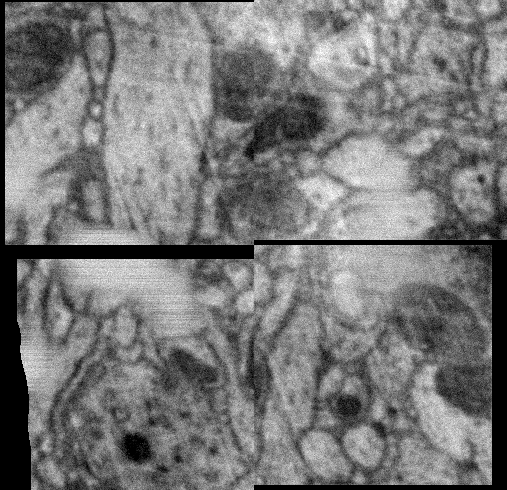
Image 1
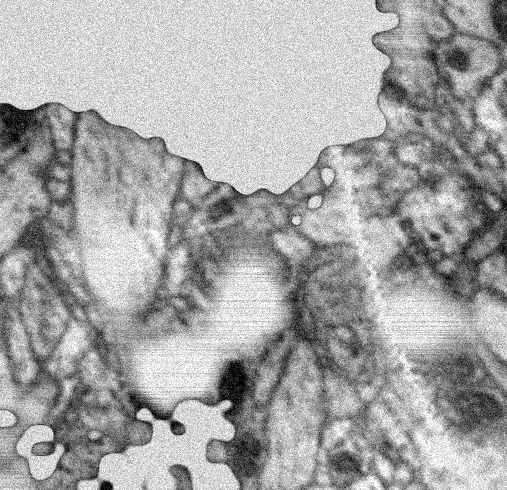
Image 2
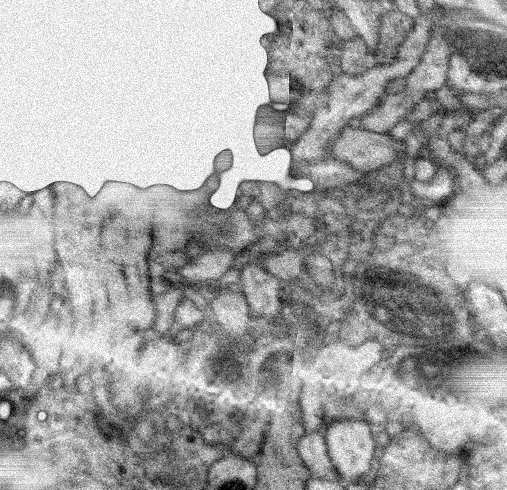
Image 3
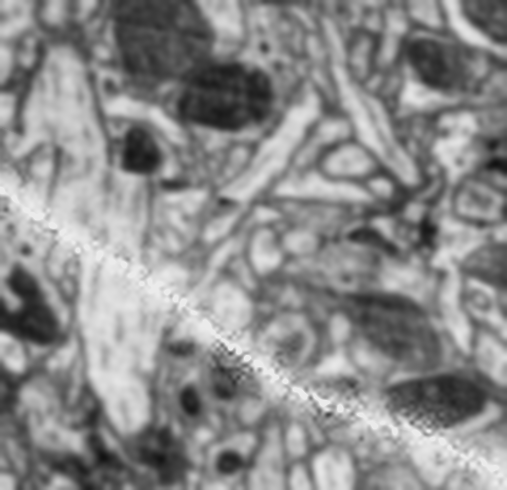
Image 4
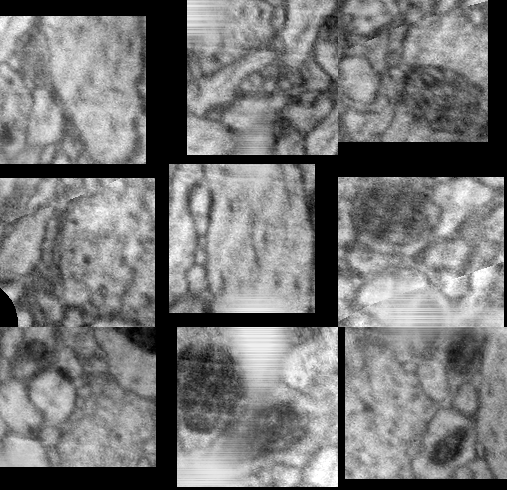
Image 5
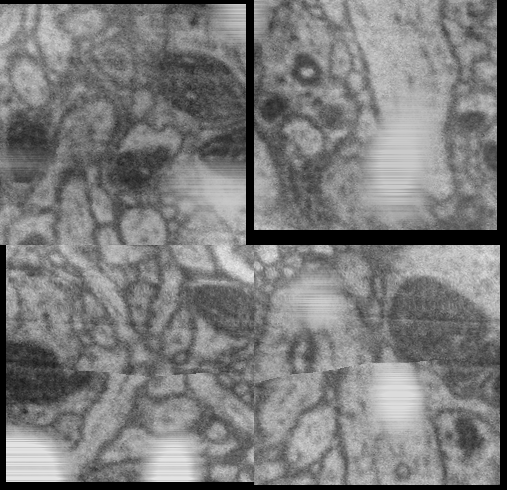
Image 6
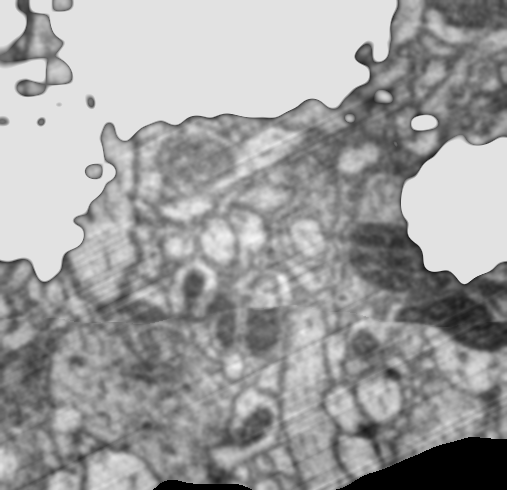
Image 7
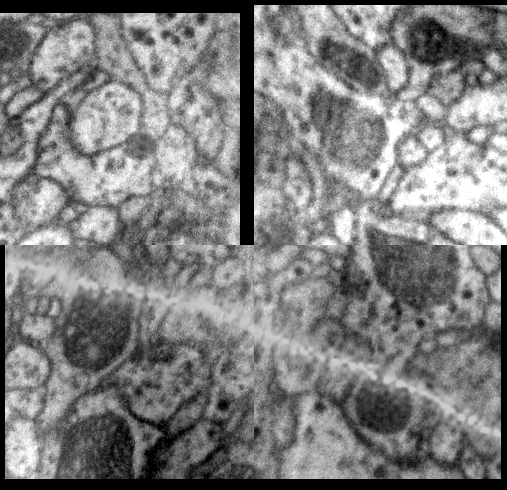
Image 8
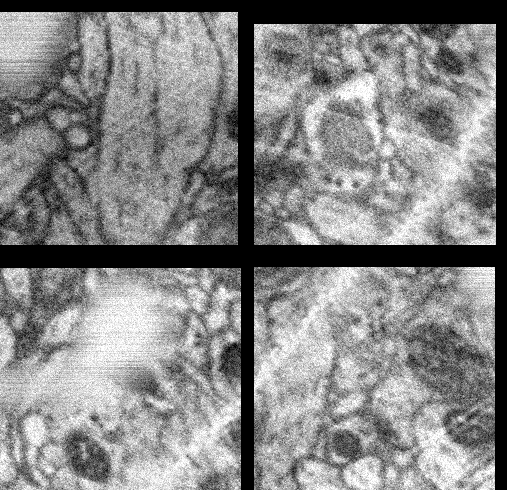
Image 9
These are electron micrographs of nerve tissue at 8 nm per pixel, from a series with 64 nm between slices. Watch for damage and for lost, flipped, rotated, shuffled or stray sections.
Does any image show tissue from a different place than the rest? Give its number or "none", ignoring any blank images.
8

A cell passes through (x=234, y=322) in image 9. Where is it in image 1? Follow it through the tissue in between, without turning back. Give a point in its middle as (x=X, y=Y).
(x=256, y=281)

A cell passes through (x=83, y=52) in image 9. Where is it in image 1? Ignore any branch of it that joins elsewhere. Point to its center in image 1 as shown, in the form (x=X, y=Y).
(x=98, y=50)

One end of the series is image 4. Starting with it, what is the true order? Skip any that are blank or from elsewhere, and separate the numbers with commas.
4, 6, 3, 7, 5, 1, 2, 9

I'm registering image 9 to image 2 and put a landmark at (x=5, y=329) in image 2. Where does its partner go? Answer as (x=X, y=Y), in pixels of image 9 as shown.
(x=13, y=281)

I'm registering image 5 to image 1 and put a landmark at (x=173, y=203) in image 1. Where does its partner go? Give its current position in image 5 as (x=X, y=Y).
(x=113, y=49)

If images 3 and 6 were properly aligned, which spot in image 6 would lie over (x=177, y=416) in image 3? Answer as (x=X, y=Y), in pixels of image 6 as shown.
(x=468, y=164)

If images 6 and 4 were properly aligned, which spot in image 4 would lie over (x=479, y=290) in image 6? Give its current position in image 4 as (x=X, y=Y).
(x=208, y=7)

